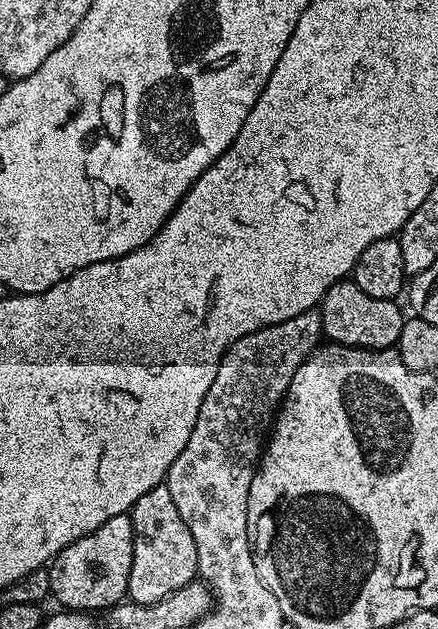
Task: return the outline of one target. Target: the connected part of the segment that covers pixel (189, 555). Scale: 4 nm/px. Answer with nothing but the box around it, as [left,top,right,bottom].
[127,486,198,605]

